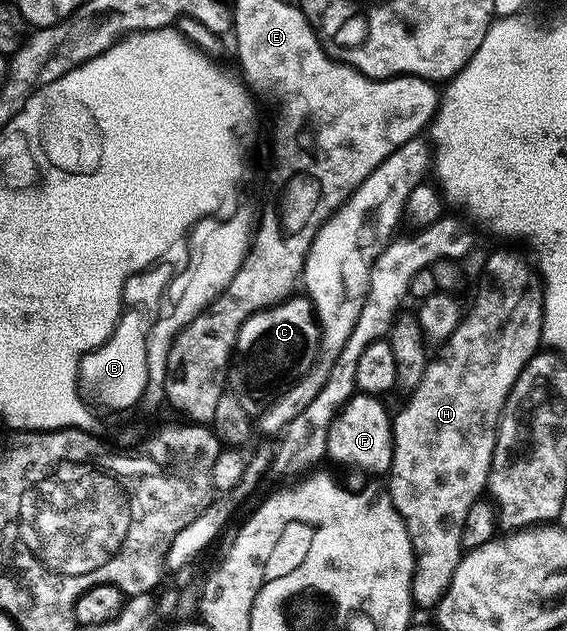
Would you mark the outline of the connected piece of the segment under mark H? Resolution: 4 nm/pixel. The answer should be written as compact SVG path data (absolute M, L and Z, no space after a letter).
M495 251L488 257L487 264L483 267L483 276L479 279L479 288L475 291L475 300L471 303L471 309L466 310L466 313L462 316L462 322L457 325L452 335L438 348L439 356L436 359L434 356L428 362L420 384L406 396L407 404L399 412L396 410L393 415L391 425L393 457L391 458L391 470L389 472L389 478L391 478L389 490L397 513L405 521L405 529L411 538L411 548L415 551L415 572L411 582L411 597L416 608L436 608L449 589L450 582L453 581L454 571L465 554L462 545L462 531L466 523L466 514L469 513L470 506L487 491L487 478L493 461L493 449L495 448L495 438L497 437L499 418L503 412L503 406L521 373L521 369L525 369L525 365L540 351L543 343L543 285L536 268L528 260L527 263L515 251Z

